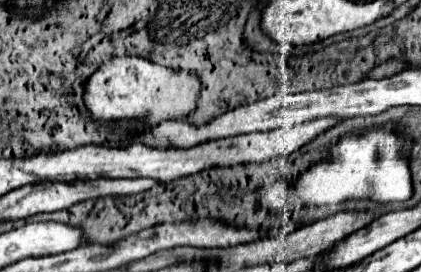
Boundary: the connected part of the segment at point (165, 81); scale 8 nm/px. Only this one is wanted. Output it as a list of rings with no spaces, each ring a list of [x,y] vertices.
[[[112,57],[84,85],[84,103],[94,119],[140,119],[154,127],[164,119],[188,115],[196,107],[198,79],[192,73],[174,73],[140,57]]]

